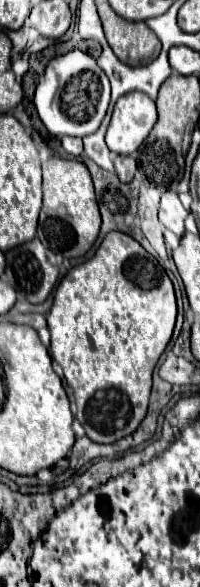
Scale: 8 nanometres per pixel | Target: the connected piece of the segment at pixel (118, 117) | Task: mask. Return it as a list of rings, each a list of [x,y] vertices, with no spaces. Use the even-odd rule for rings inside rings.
[[[142,92],[122,96],[112,112],[106,144],[116,154],[134,154],[156,124],[156,104]]]

